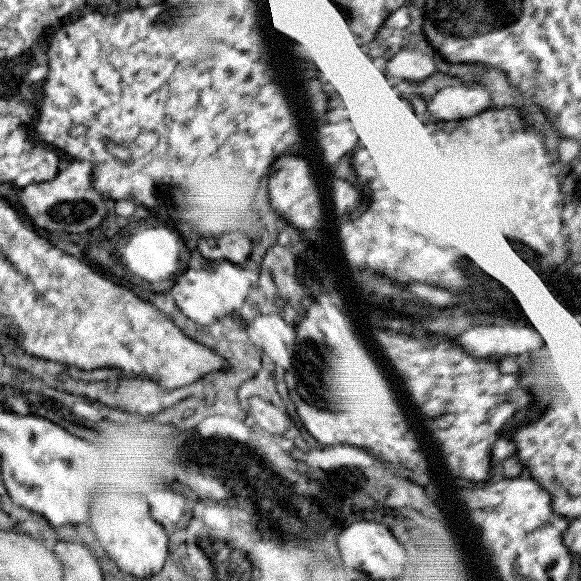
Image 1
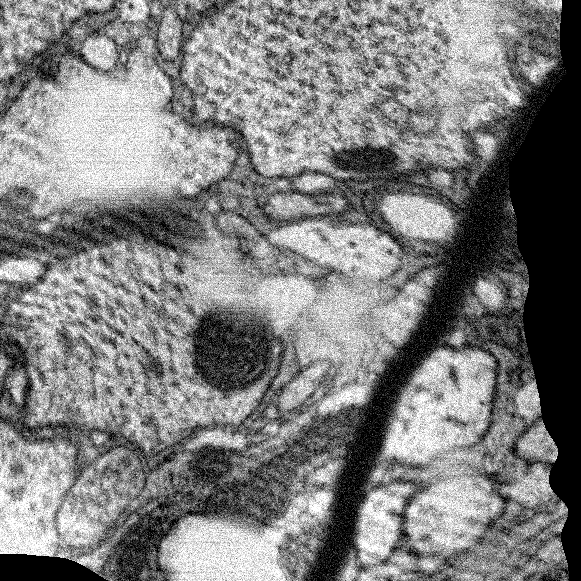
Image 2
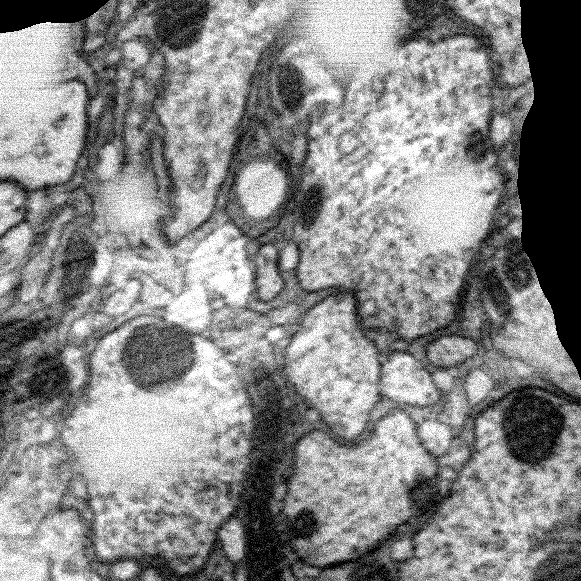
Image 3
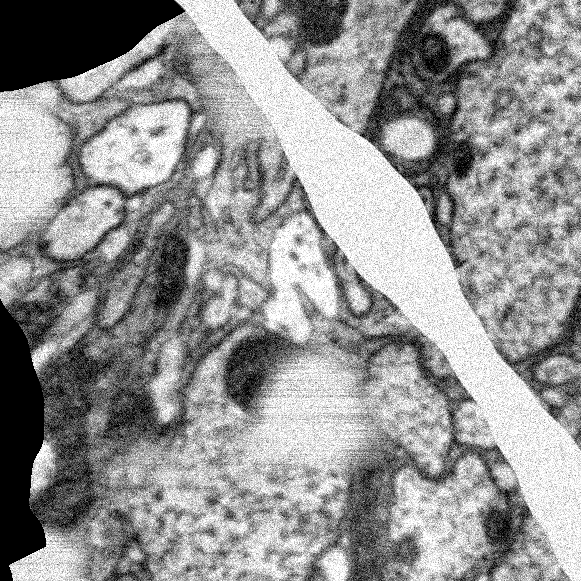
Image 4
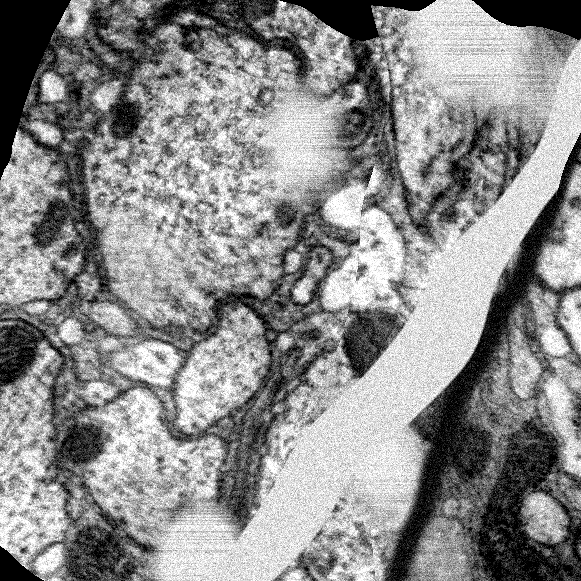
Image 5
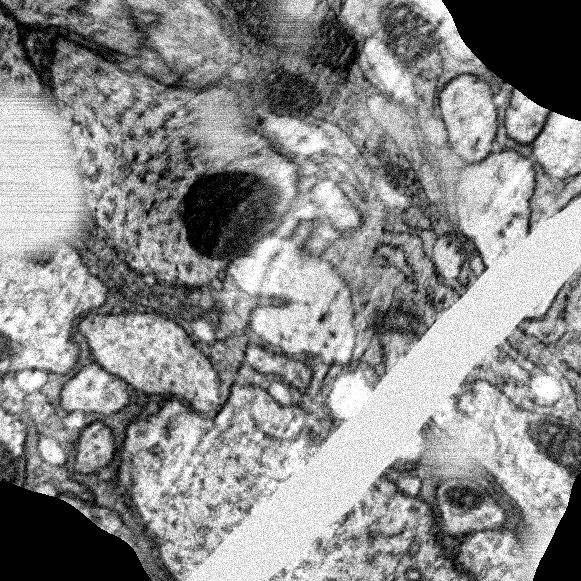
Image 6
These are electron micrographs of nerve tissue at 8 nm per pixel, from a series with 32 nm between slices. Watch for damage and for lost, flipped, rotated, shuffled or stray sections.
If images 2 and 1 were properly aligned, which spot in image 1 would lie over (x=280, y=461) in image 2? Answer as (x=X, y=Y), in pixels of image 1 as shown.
(x=269, y=478)

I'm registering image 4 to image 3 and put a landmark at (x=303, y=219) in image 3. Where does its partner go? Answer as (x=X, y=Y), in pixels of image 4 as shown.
(x=456, y=171)

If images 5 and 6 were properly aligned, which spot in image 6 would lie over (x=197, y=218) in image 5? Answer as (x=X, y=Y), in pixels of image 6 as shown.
(x=248, y=490)

